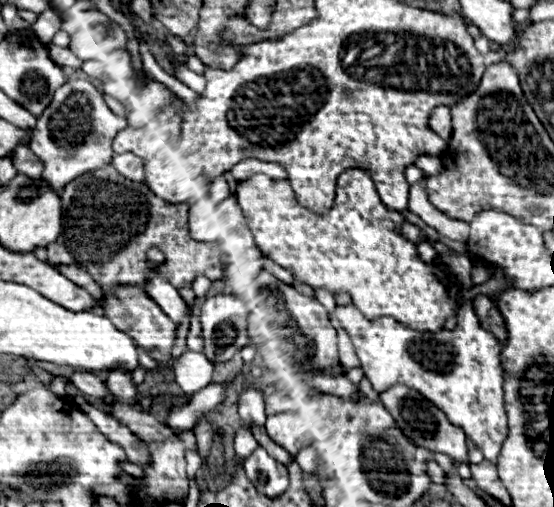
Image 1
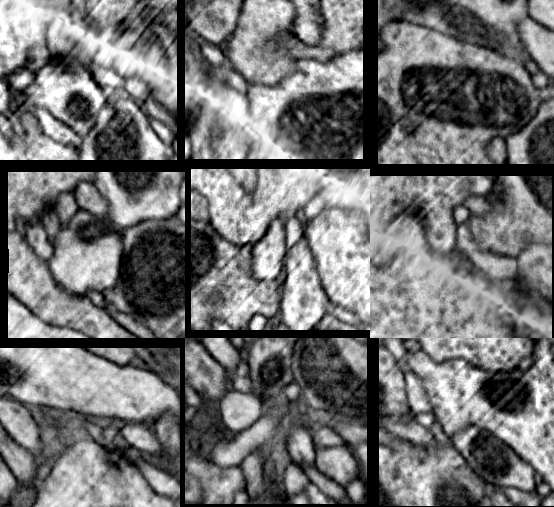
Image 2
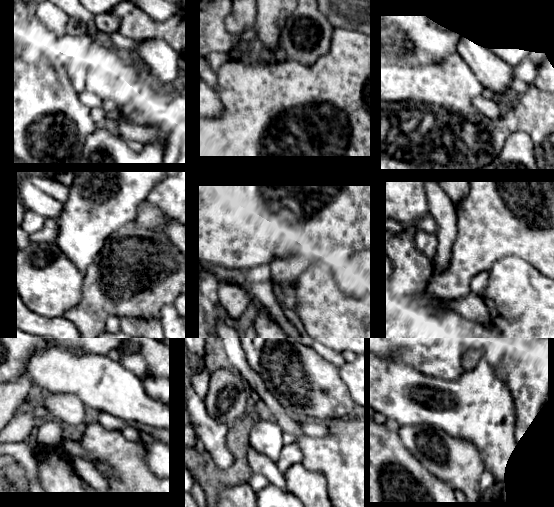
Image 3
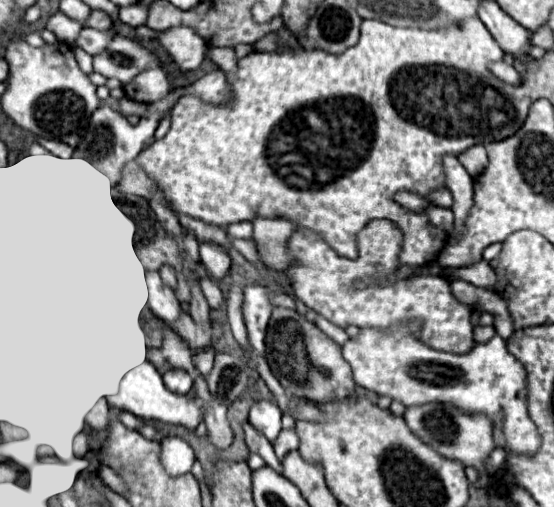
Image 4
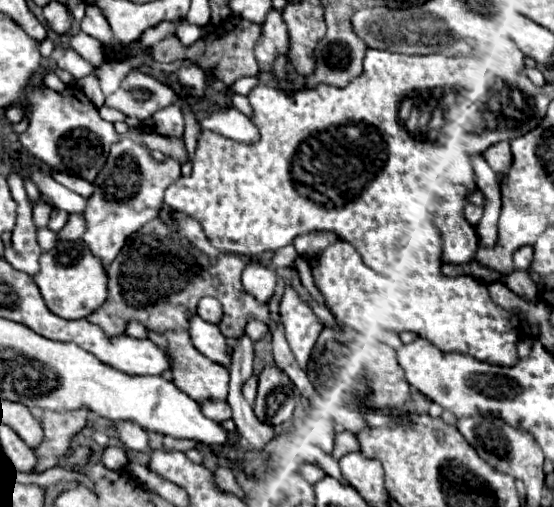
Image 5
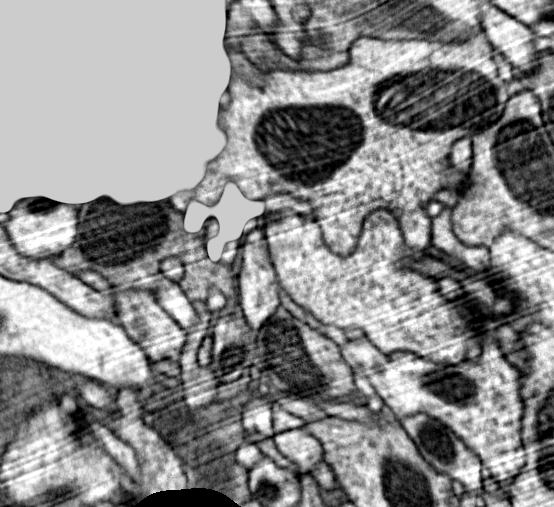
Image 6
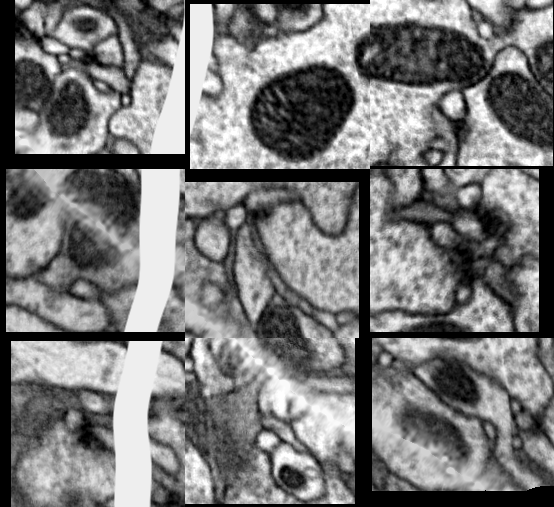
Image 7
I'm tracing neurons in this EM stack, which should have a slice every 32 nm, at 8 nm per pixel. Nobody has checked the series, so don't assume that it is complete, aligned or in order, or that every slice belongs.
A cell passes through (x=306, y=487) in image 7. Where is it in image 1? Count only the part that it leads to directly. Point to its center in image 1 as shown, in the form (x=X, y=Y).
(x=268, y=476)

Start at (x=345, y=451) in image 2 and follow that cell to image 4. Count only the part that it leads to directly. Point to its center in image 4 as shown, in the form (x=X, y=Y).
(x=308, y=477)

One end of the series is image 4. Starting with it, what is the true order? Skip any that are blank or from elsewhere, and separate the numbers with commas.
4, 3, 5, 7, 6, 1, 2

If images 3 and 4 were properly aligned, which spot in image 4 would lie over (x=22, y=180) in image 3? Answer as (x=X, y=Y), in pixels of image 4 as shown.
(x=29, y=139)

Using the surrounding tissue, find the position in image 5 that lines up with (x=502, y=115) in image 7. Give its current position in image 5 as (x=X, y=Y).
(x=548, y=170)

